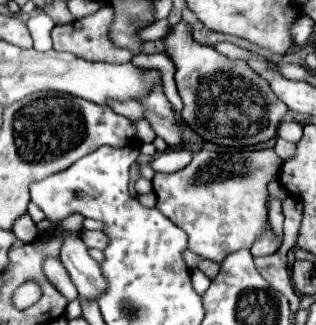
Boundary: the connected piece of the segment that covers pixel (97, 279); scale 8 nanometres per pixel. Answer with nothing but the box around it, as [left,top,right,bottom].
[60,231,106,299]

